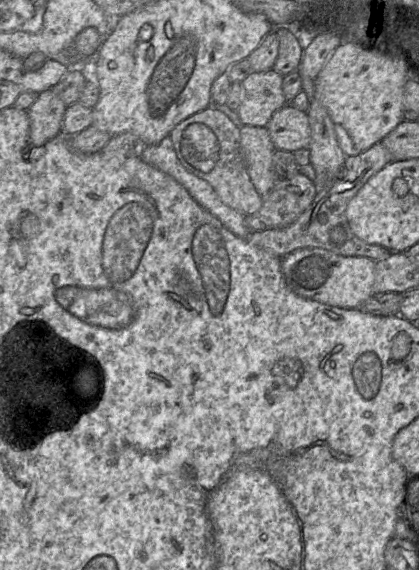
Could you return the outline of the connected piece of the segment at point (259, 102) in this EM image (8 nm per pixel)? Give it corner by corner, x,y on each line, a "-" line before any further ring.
274,69
252,72
243,81
243,101
237,114
244,125
266,127
273,114
287,104
282,75

